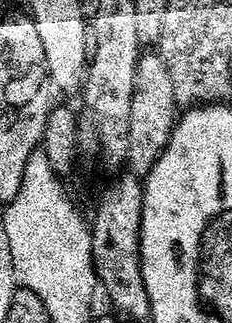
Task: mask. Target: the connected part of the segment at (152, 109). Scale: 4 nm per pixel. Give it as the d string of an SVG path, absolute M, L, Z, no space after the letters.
M145 53L137 60L135 89L131 93L131 122L127 125L127 167L132 174L144 177L161 156L179 118L179 104L171 89L171 73L158 53Z

